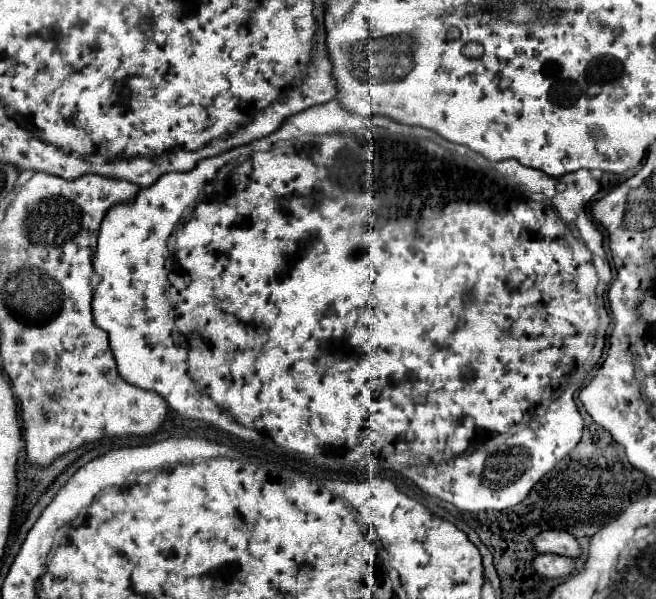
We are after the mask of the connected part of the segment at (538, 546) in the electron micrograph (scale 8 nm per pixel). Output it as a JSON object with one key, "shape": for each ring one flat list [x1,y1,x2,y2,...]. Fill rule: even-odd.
{"shape":[[542,531,532,539,532,545,538,553,554,553,564,557,576,557,580,553,580,545,574,535,566,531]]}

